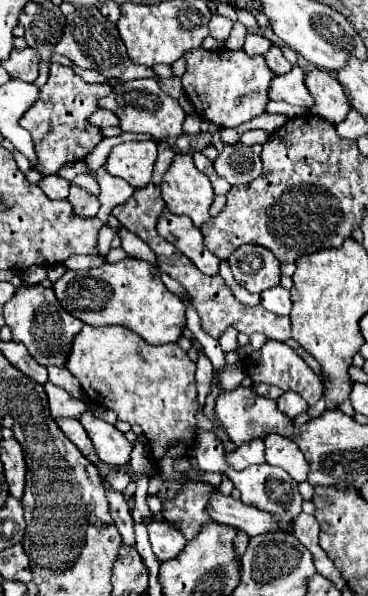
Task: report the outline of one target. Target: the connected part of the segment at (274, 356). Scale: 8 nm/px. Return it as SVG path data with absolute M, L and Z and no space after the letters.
M266 340L266 344L246 360L246 374L254 380L254 384L272 384L284 392L298 392L310 406L316 404L324 394L322 380L310 370L310 366L298 356L296 350L278 340Z

